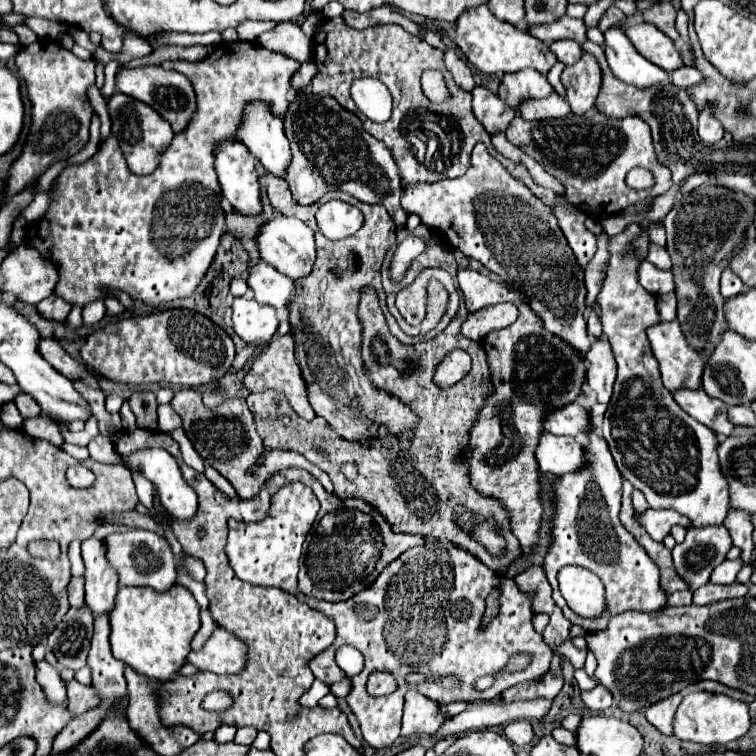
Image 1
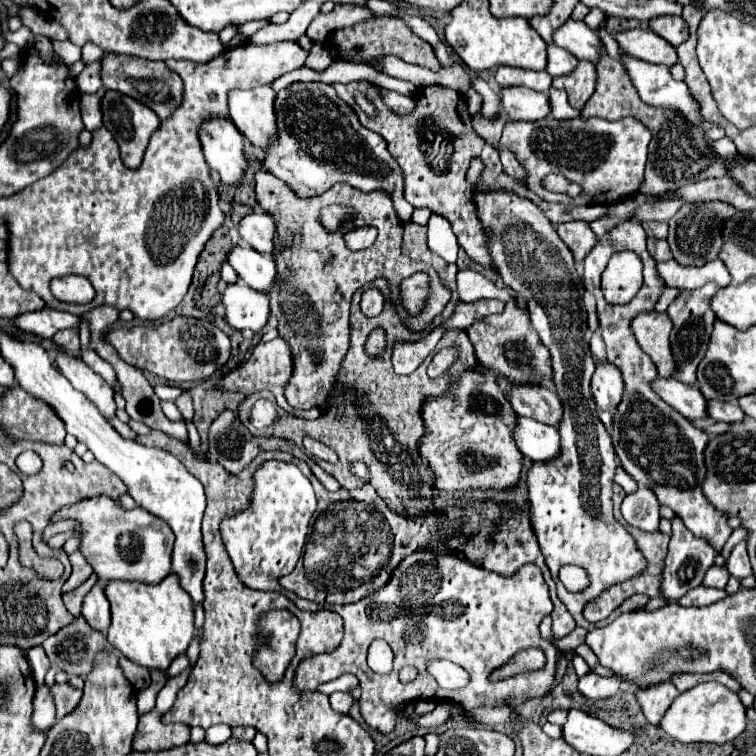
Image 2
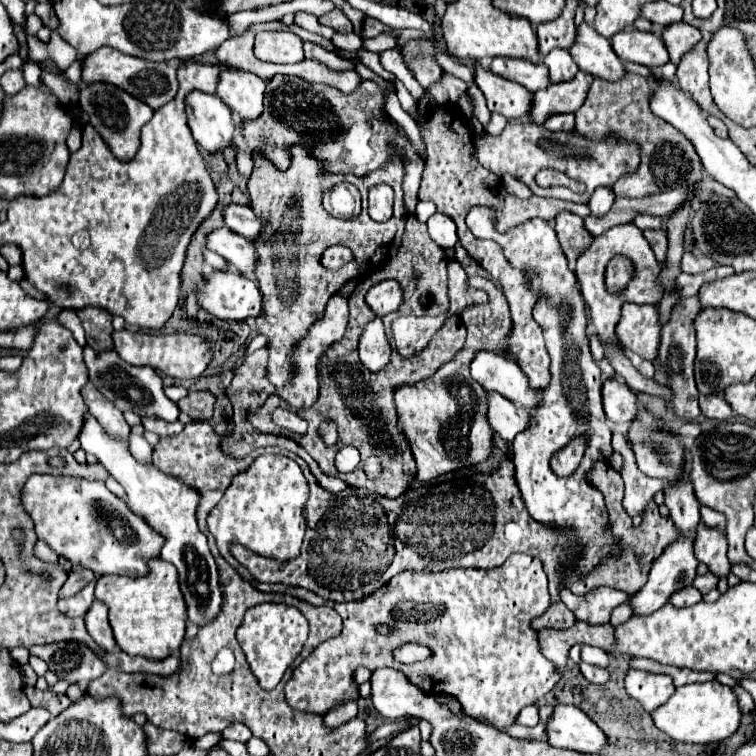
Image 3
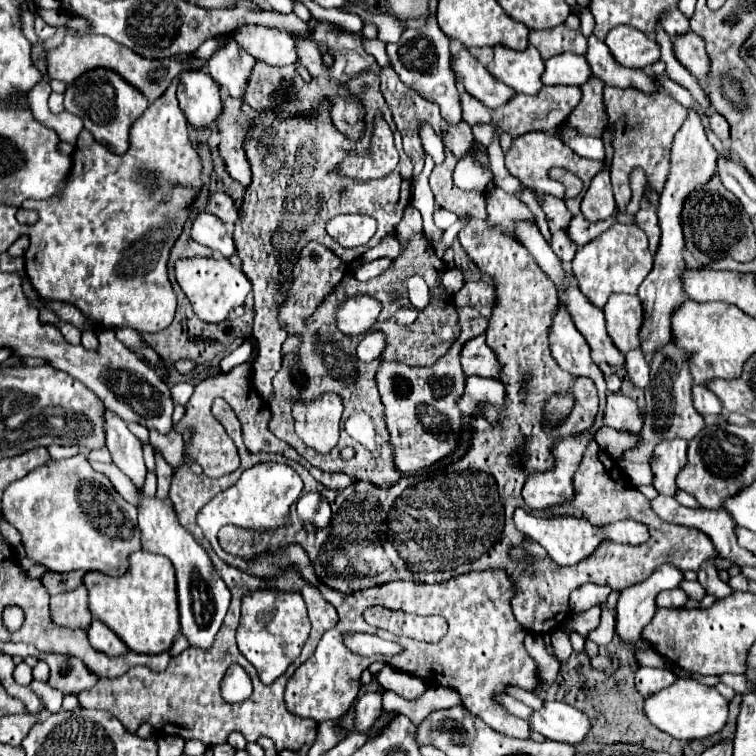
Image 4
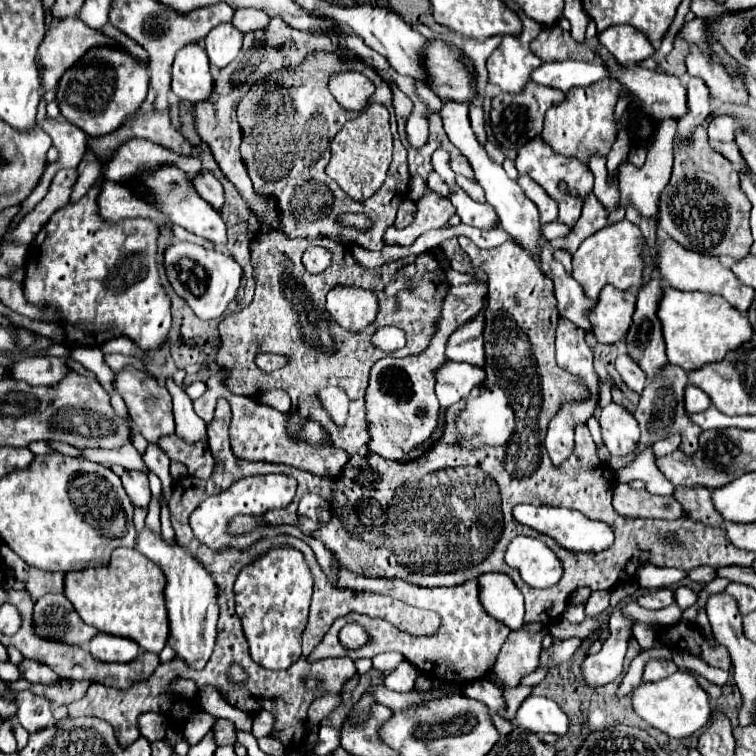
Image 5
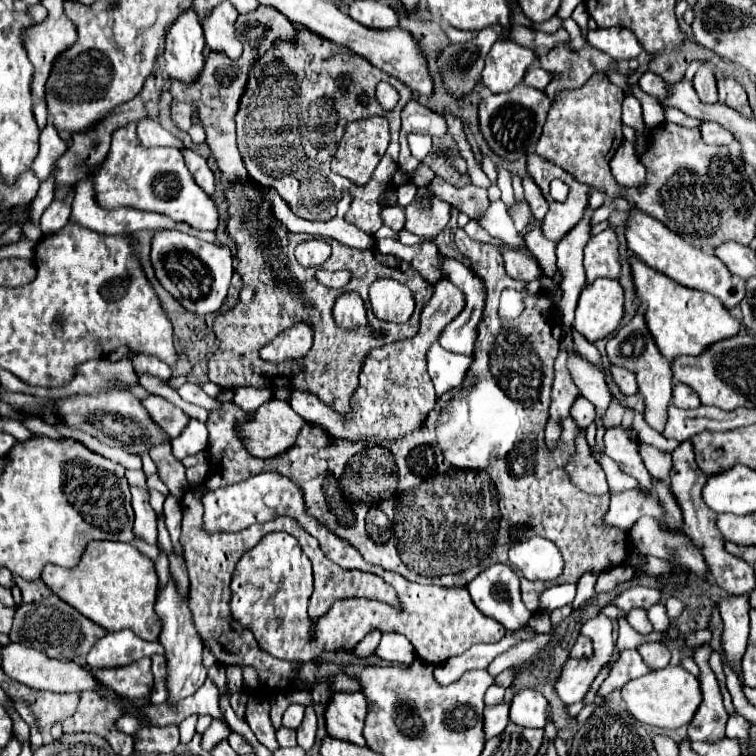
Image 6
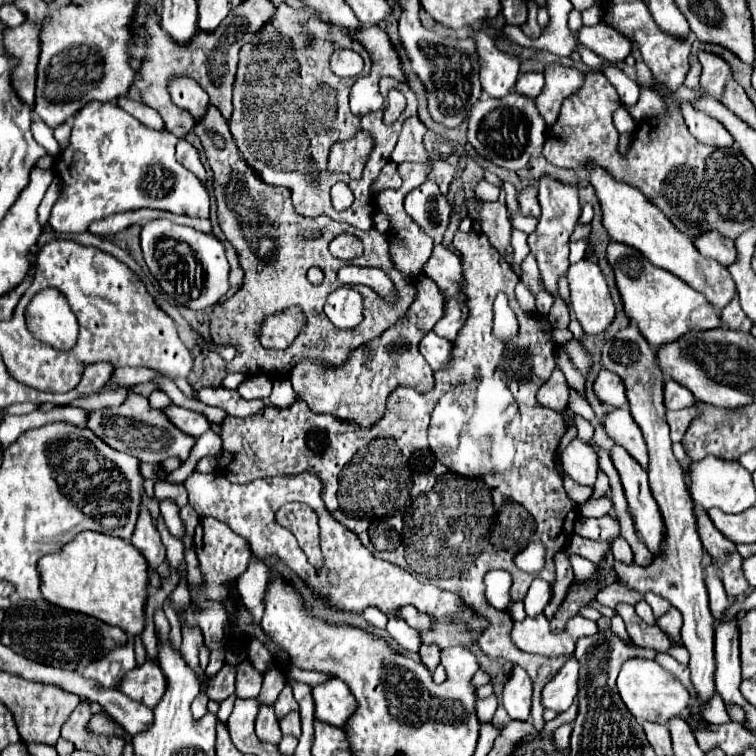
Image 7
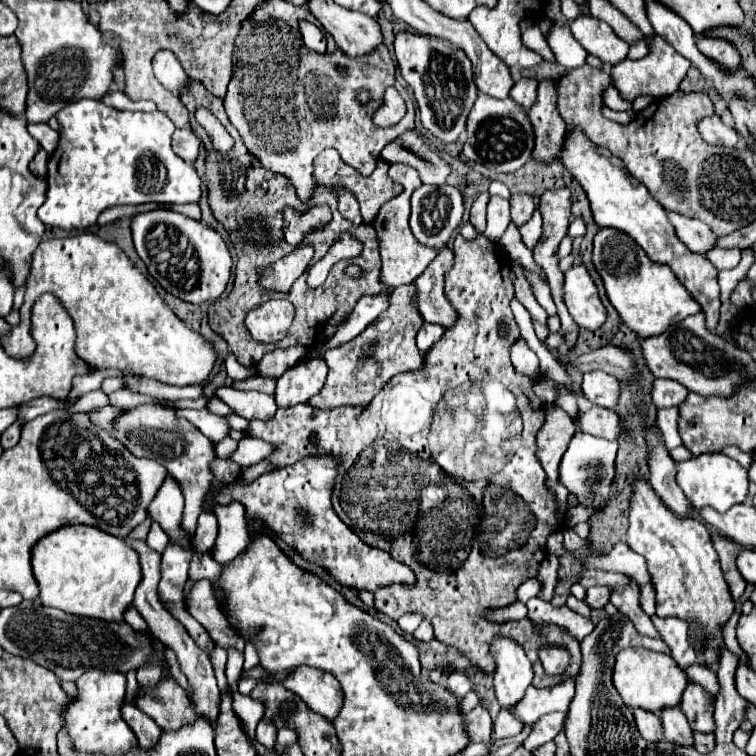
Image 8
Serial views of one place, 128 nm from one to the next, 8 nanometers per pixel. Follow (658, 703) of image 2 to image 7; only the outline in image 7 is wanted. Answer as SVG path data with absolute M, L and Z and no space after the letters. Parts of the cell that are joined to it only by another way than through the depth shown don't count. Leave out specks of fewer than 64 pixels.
M622 604L622 606L618 606L616 610L618 610L618 614L622 616L622 620L624 620L624 624L626 624L626 630L628 630L630 640L632 640L636 646L640 646L640 648L652 648L652 650L656 650L656 652L666 652L666 650L670 648L668 636L666 636L658 626L648 626L648 624L644 624L644 622L636 616L634 608Z

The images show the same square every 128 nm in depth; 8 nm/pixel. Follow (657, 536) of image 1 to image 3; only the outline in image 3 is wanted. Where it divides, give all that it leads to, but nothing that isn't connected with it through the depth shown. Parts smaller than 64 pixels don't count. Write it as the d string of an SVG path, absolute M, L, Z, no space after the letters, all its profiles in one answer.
M614 430L614 450L624 456L622 480L624 480L626 488L624 488L622 506L630 514L634 526L638 526L642 522L646 506L654 500L654 494L660 492L664 486L662 486L662 482L658 482L654 478L646 478L646 474L642 474L638 470L638 466L634 466L634 456L630 454L630 448L626 446L626 442L624 442L624 446L620 446L620 438L616 436L616 430Z

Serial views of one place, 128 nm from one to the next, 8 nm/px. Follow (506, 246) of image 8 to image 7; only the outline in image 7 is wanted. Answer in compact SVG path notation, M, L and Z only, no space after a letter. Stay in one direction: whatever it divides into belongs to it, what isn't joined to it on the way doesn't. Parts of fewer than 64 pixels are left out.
M503 182L503 188L506 192L506 206L508 210L508 214L513 214L514 212L519 210L518 205L518 192L516 191L515 187L509 182Z

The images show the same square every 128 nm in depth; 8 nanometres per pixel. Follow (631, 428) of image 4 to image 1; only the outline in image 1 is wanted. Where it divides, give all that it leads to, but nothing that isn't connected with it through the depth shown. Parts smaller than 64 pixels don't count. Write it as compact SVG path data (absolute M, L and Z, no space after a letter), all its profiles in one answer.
M598 338L586 352L588 360L588 384L596 392L598 402L608 404L612 396L612 384L616 378L616 360L608 338Z

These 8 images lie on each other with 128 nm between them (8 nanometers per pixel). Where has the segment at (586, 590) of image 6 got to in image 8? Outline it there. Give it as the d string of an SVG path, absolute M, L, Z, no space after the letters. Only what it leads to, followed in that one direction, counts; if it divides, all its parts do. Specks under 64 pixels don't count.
M554 532L550 538L548 538L548 554L554 554L554 556L562 556L564 554L564 538L562 538L562 532Z

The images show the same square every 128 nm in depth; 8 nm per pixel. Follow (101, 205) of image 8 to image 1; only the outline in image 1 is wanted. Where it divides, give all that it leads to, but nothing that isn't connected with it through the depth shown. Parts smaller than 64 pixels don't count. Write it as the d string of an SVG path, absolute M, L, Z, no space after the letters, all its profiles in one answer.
M258 262L250 276L248 286L256 294L256 302L272 306L276 310L288 310L292 298L294 298L294 280L286 278L284 274L278 274L270 264Z

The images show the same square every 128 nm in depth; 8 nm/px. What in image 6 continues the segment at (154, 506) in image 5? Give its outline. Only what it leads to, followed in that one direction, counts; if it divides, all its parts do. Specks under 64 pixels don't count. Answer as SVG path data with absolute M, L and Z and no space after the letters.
M158 542L158 550L160 550L160 556L158 556L158 560L156 560L156 572L158 572L158 578L160 578L160 588L164 588L166 582L168 582L168 578L170 578L170 570L168 570L168 556L166 556L164 548L160 546L160 542Z

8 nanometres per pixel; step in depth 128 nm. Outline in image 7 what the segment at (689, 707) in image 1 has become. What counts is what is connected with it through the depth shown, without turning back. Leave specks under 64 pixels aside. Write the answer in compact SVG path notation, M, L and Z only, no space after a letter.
M632 658L624 662L618 674L618 690L626 708L632 712L636 720L656 724L666 724L670 718L680 716L690 704L690 692L686 690L686 686L678 678L674 678L668 670L658 666L654 660L646 658Z

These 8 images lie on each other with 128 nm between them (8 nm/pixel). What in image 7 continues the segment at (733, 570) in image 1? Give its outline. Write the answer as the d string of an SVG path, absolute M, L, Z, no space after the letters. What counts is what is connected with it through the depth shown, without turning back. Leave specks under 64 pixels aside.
M670 608L664 616L660 616L656 620L656 624L666 632L670 634L676 642L680 642L680 628L682 628L682 614L678 608Z

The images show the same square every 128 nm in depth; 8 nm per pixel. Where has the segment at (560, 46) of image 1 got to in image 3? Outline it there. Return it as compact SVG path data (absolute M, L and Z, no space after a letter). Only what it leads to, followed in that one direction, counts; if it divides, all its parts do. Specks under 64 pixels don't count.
M552 50L544 58L544 64L550 70L550 80L552 82L566 82L566 80L574 78L574 74L578 72L576 62L570 58L570 54L566 50Z

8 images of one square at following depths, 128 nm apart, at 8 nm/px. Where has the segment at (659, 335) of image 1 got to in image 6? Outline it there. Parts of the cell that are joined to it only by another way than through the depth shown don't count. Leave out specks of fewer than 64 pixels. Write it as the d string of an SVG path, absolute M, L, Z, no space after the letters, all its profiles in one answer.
M610 278L586 286L580 294L574 330L588 342L612 336L624 316L624 288Z

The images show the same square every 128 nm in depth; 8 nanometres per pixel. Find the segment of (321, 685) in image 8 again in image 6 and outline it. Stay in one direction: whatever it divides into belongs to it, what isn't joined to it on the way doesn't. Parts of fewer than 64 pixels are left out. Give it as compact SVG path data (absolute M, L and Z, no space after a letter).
M336 692L326 708L326 726L328 734L356 746L366 746L362 736L364 720L368 714L368 700L362 692L344 694Z

